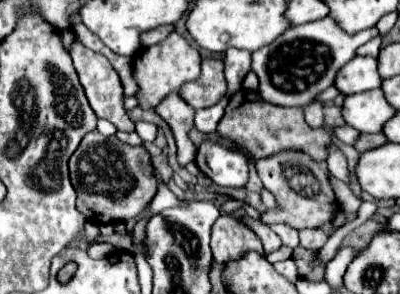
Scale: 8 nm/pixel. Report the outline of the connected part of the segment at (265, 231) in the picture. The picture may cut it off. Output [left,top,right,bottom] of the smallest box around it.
[243,216,283,254]

